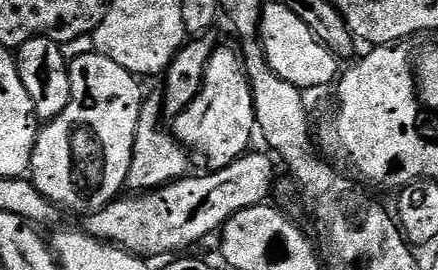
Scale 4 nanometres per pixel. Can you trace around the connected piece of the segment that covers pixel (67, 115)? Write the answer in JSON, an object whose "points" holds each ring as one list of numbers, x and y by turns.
{"points":[[96,51,88,52,69,61,71,99,54,121,46,121,40,126,28,172,33,186,45,198,62,210,74,209,80,215,88,215,104,205,110,205,126,188,125,180,131,167,143,104,142,82,134,73,119,67,115,59,107,59]]}

